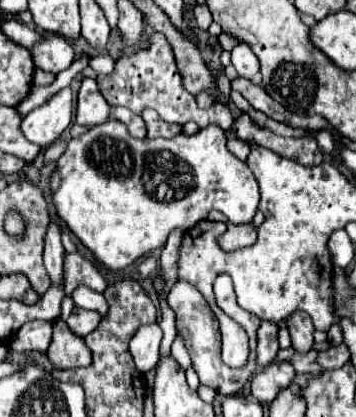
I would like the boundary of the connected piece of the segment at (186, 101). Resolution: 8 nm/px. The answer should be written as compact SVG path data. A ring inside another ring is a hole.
M153 32L149 36L149 40L151 40L151 46L141 48L129 56L121 56L119 60L115 60L115 70L111 74L97 76L99 90L101 90L103 98L109 102L109 106L125 106L135 114L141 114L145 108L153 108L161 116L161 120L171 122L171 124L185 124L185 122L193 120L199 128L217 124L223 130L229 130L233 124L233 116L223 102L217 102L215 106L201 110L195 104L195 96L191 96L181 86L181 76L177 74L173 50L171 50L167 38L159 32Z

